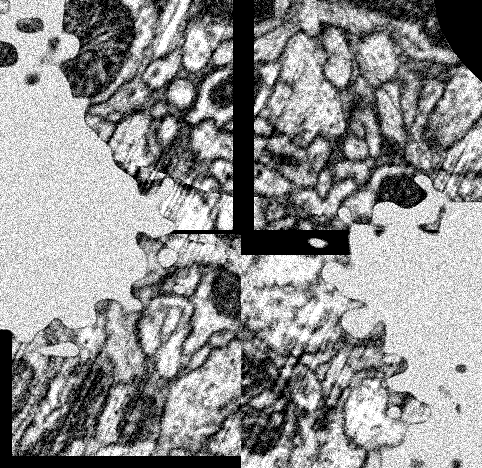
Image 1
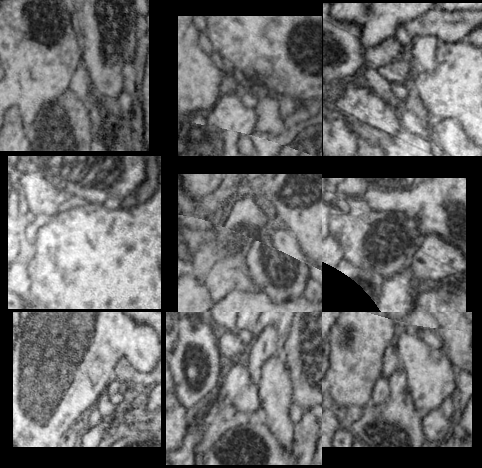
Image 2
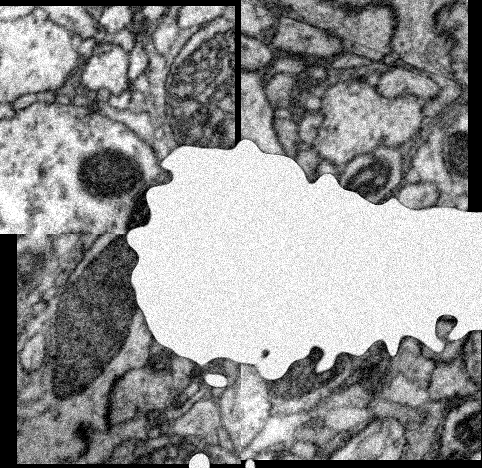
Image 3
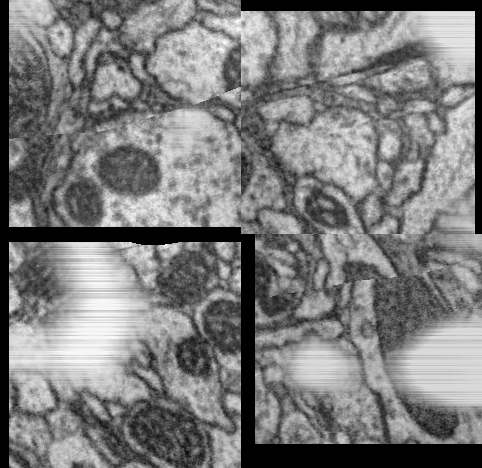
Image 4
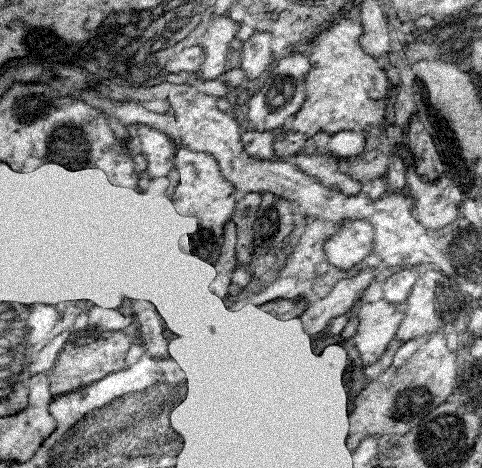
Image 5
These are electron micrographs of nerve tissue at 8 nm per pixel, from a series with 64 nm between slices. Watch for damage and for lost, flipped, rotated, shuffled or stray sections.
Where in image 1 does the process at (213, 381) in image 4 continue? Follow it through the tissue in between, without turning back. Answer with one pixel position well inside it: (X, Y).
(197, 403)

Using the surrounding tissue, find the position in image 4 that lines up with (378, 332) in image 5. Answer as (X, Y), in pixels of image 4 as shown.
(115, 378)

